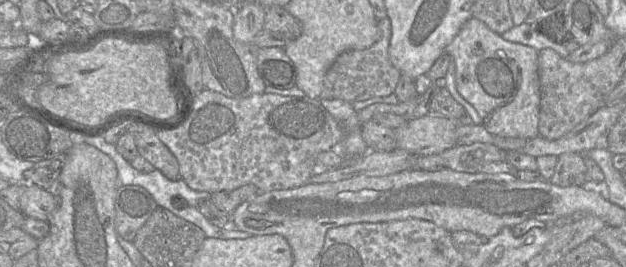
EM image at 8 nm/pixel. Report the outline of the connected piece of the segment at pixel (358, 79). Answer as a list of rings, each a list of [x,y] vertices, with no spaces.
[[[387,17],[378,21],[379,40],[364,50],[348,50],[334,61],[324,79],[320,100],[341,99],[349,103],[385,97],[395,93],[401,73],[392,64],[389,56],[391,21]]]

